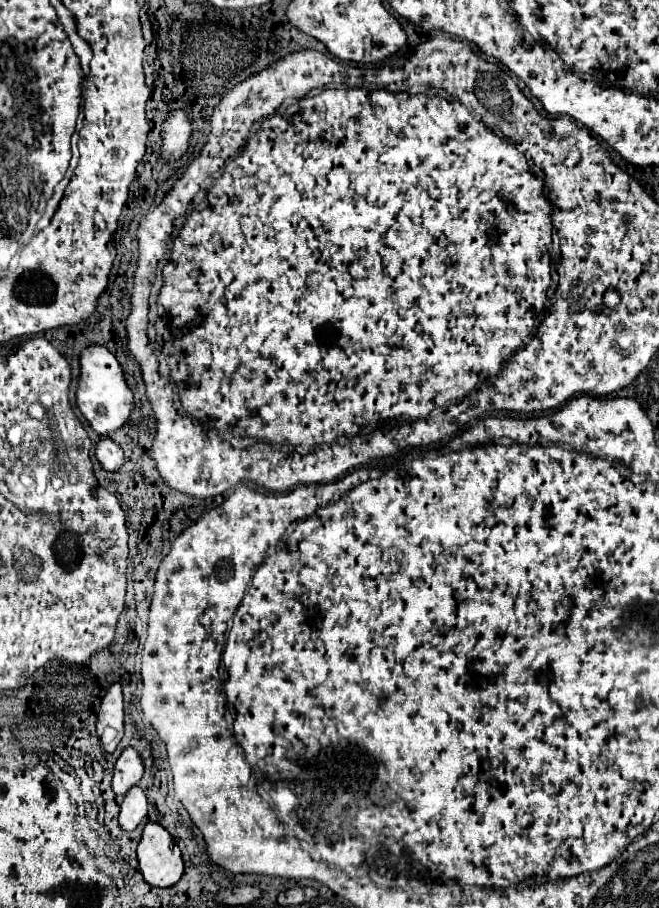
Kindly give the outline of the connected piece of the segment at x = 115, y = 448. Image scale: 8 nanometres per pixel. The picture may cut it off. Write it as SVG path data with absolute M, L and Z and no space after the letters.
M109 437L101 439L97 443L95 457L103 465L103 469L107 469L107 471L117 471L123 465L123 451L121 451L121 447L115 441L111 441Z

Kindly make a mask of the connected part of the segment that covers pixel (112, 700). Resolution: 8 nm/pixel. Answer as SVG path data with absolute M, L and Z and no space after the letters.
M113 683L101 701L97 715L97 735L107 753L113 753L123 737L123 695L119 683Z

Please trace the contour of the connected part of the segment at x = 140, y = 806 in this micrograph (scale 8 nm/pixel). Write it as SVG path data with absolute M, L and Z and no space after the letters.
M131 787L129 793L125 795L125 801L121 803L121 813L119 813L119 825L125 831L137 829L137 825L143 821L147 815L147 797L141 791L141 787Z

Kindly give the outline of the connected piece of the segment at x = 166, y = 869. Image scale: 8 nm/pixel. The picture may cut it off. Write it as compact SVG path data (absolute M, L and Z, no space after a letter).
M147 823L137 845L139 869L145 881L153 887L171 887L181 879L183 859L179 847L173 839L157 839L157 835L165 835L167 831L157 823Z

